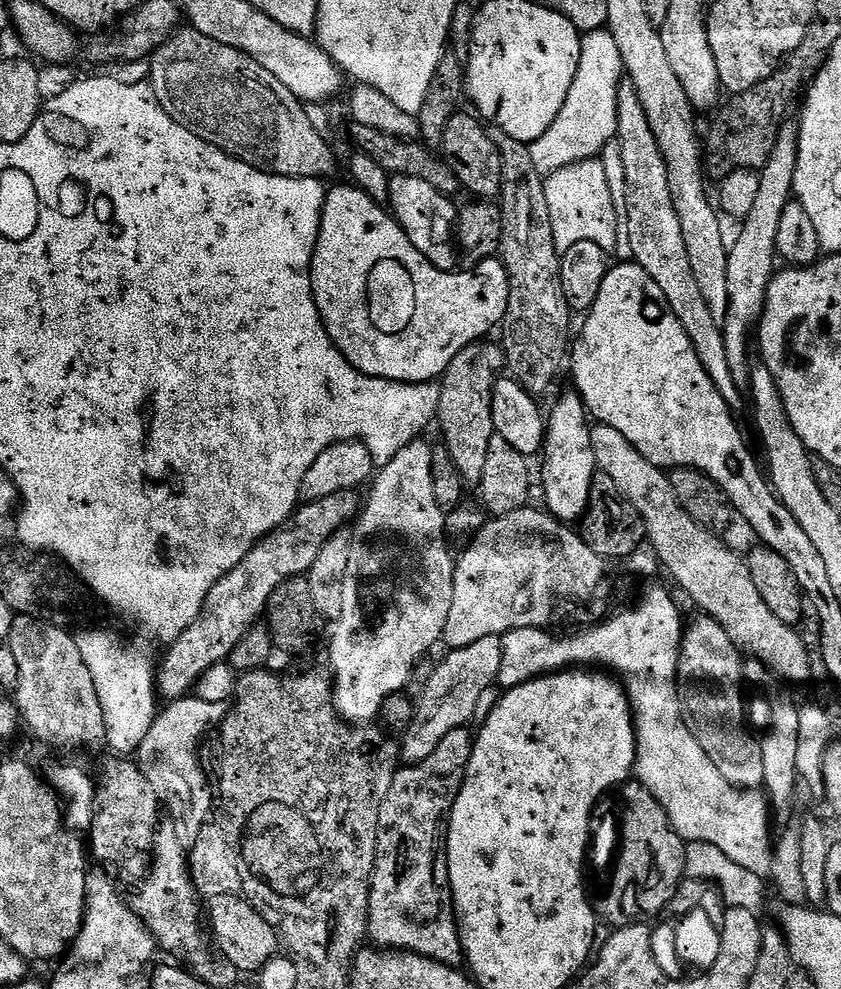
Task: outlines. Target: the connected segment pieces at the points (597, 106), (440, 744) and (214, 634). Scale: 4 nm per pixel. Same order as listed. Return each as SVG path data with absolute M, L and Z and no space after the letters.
M606 30L583 33L576 67L570 77L572 85L568 93L567 88L563 93L558 114L546 134L527 145L528 160L534 171L549 174L574 163L591 161L607 149L616 135L616 102L621 78L620 55L609 33Z
M458 727L437 742L435 750L424 760L403 766L388 780L384 797L379 797L374 808L374 863L370 868L368 898L367 939L380 950L413 952L436 960L439 964L455 965L461 959L460 938L455 927L448 928L444 912L440 909L440 888L436 885L436 831L441 831L446 816L446 805L450 800L448 783L452 775L459 773L468 763L472 752L473 733L467 727Z
M355 491L335 492L297 507L287 522L255 544L242 562L238 562L208 591L196 621L167 645L164 661L155 665L154 688L161 697L165 696L165 701L187 697L201 674L215 664L227 661L234 646L238 646L248 629L259 621L256 619L265 615L273 590L283 580L304 576L315 562L320 547L349 522L355 521L362 507L361 497L356 495Z

